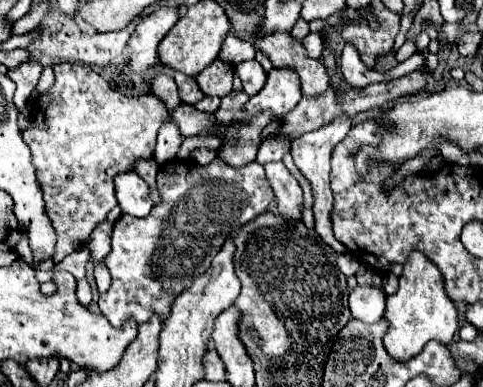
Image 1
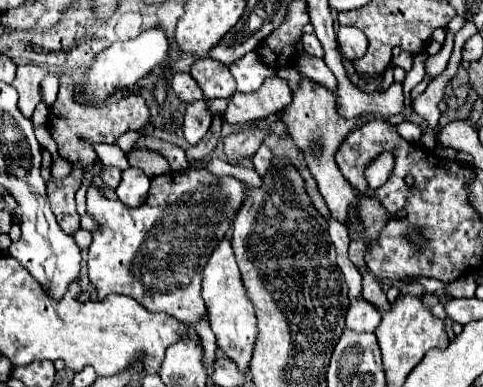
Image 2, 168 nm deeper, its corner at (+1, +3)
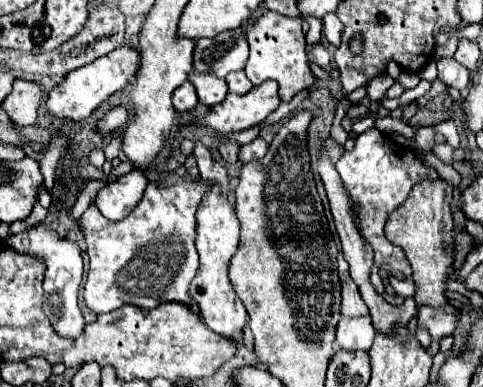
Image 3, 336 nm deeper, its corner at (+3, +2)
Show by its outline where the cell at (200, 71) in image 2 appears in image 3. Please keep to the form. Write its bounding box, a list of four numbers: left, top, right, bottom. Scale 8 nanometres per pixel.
[188,73,228,107]

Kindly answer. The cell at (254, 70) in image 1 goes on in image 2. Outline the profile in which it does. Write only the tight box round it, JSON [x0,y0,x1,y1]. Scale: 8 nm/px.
[228,54,276,92]

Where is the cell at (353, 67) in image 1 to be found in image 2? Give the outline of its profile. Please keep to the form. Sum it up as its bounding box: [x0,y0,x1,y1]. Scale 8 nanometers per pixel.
[336,26,368,62]

